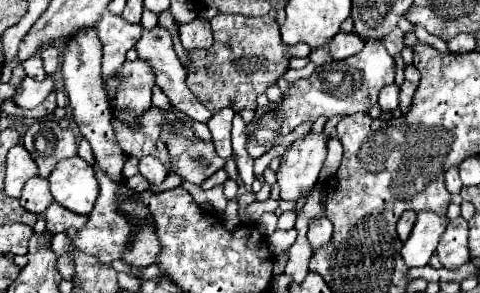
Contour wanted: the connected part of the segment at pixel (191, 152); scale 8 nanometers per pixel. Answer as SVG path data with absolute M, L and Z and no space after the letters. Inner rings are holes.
M165 110L167 118L163 118L163 142L167 142L167 150L171 152L171 160L175 166L171 166L171 174L181 176L187 182L203 184L211 174L215 174L219 168L225 166L225 160L215 154L213 142L205 142L193 132L193 118L177 118L173 110Z

